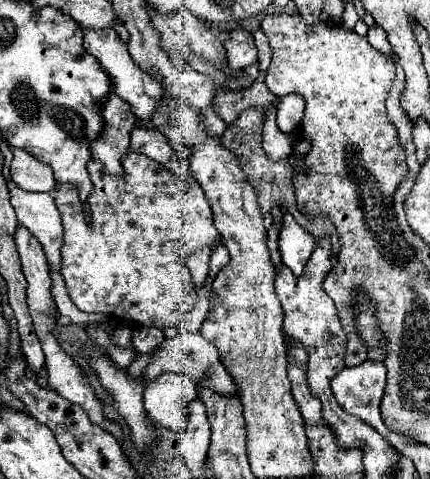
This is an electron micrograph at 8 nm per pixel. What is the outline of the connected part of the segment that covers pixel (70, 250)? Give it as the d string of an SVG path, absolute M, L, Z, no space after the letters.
M135 151L123 157L123 177L105 177L99 161L91 161L87 167L93 181L93 193L87 201L87 209L79 205L75 189L55 191L55 201L59 205L63 225L65 225L65 245L63 245L63 279L71 301L87 313L109 311L115 319L129 319L139 325L153 325L159 329L179 327L185 315L195 307L197 295L193 291L193 279L187 267L187 255L211 249L219 239L215 229L215 219L211 205L193 177L181 179L169 173L163 165L153 159L139 155Z

